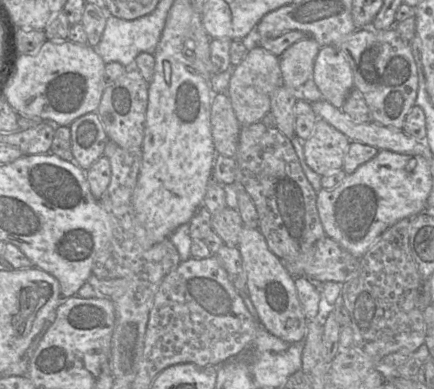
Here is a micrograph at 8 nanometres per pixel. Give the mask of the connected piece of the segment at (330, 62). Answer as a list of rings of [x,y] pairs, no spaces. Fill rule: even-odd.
[[[322,46],[315,59],[312,80],[323,99],[341,109],[354,88],[353,73],[344,54],[334,46]]]

